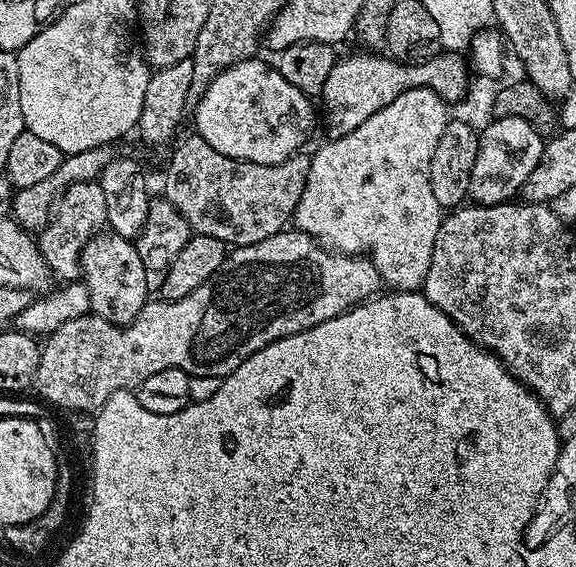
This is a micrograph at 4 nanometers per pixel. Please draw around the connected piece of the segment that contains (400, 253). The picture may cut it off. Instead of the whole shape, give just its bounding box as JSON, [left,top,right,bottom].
[294,86,449,291]

